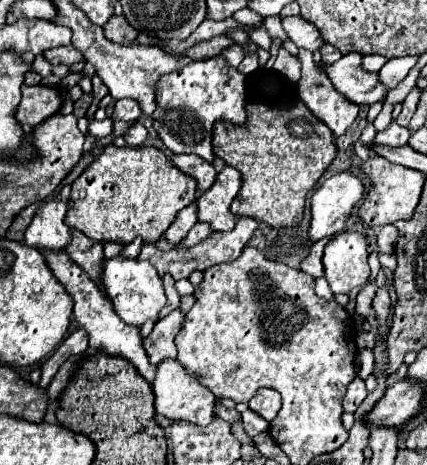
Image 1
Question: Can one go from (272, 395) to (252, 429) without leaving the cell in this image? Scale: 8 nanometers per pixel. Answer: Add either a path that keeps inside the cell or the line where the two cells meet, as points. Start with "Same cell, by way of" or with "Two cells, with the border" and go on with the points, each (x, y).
Two cells, with the border (250, 409), (253, 410), (256, 414), (260, 414), (260, 416), (262, 416), (262, 418), (264, 418), (264, 420), (266, 420), (266, 422), (269, 423)

